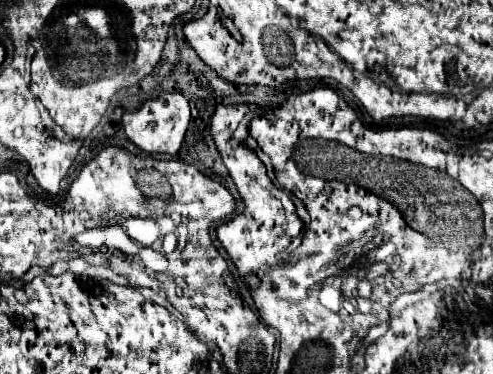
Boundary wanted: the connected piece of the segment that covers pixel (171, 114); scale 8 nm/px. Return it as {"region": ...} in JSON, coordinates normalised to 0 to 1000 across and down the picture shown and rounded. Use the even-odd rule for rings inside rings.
{"region":[[[329,249],[325,259],[296,270],[276,302],[252,302],[247,334],[260,372],[292,409],[357,414],[373,382],[377,350],[385,340],[385,275],[369,249]]]}

